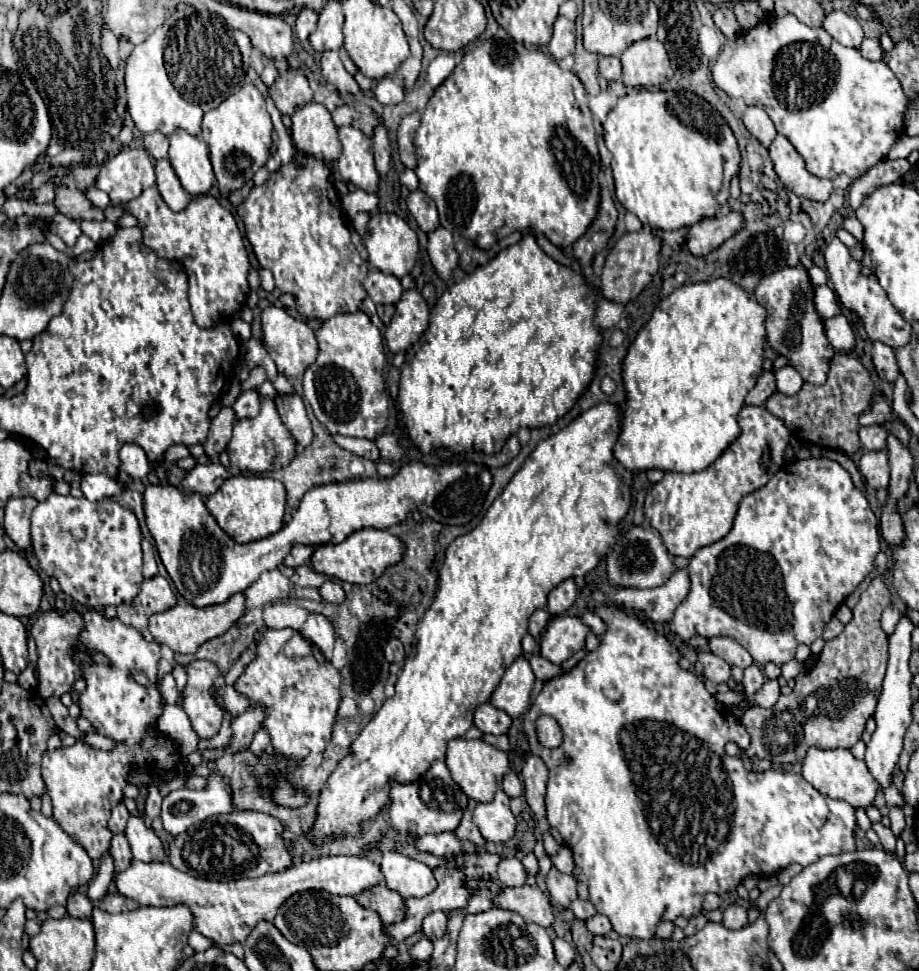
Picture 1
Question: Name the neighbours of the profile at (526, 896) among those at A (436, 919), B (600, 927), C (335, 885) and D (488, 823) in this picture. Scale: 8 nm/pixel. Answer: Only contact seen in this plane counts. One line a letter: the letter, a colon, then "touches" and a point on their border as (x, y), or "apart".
A: apart
B: apart
C: apart
D: apart

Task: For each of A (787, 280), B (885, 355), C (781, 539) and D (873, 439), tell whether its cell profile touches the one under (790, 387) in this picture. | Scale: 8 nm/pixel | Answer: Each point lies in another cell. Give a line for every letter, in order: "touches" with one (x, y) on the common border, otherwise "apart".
A: touches (798, 372)
B: apart
C: apart
D: apart

